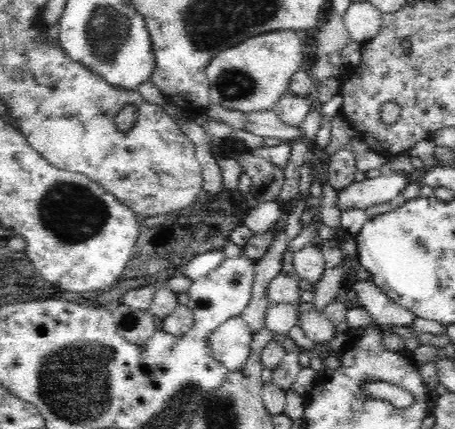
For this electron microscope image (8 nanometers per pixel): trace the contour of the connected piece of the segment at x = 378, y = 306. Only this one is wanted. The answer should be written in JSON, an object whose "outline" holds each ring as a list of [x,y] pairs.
{"outline":[[[358,280],[350,285],[356,291],[362,308],[369,312],[375,328],[382,331],[384,325],[408,326],[416,316],[405,307],[395,303],[373,280]]]}

